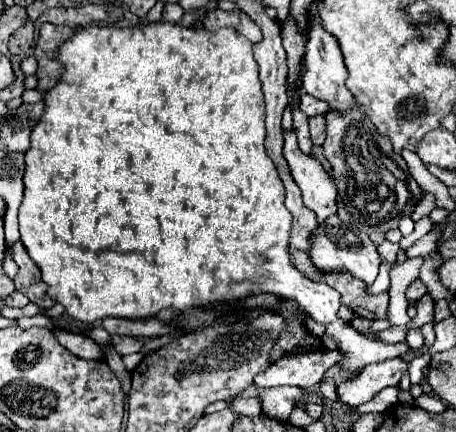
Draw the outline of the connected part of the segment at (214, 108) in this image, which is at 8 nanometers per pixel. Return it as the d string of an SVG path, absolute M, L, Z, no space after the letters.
M157 21L157 23L137 23L135 27L109 27L109 25L85 25L77 33L63 41L55 59L63 65L61 79L53 89L43 97L45 111L39 123L31 133L31 147L25 153L25 197L19 207L19 233L21 241L41 271L43 283L47 285L47 295L59 301L67 313L79 321L93 323L105 317L125 317L125 319L143 319L153 317L157 311L171 307L175 311L189 307L205 307L219 301L233 301L239 297L273 293L281 297L293 297L299 305L311 315L311 319L323 323L327 333L339 341L339 349L345 353L345 359L339 363L345 377L353 377L369 363L387 361L401 357L409 351L409 345L403 343L377 343L359 335L351 325L337 317L339 293L325 283L315 283L305 277L289 257L289 231L291 231L291 213L283 205L283 183L275 173L275 165L265 151L265 103L259 81L259 67L253 59L253 43L247 37L235 33L235 29L195 29L181 27L179 23Z

